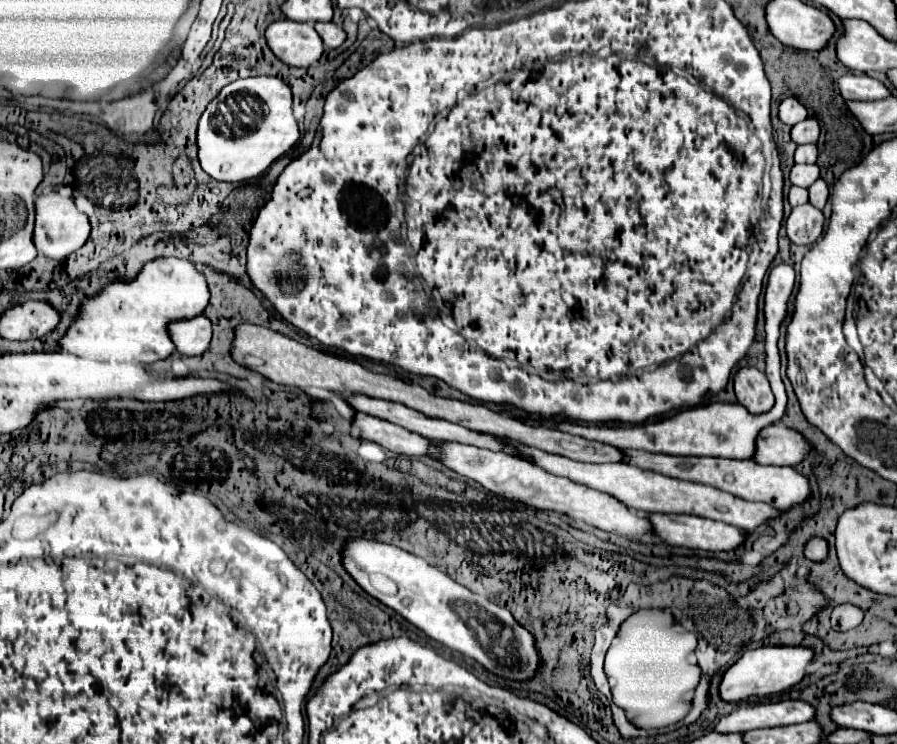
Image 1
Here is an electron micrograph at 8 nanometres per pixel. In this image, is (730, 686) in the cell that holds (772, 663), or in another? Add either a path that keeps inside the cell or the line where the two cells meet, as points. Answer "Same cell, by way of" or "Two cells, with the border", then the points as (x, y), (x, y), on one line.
Same cell, by way of (750, 666)

